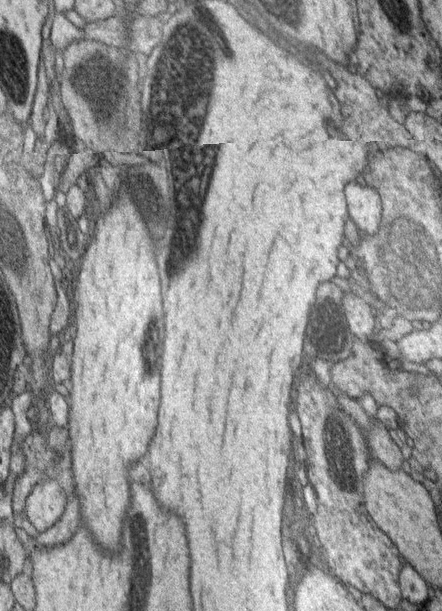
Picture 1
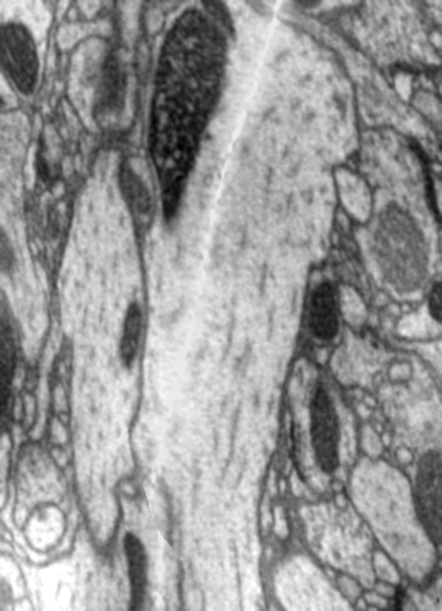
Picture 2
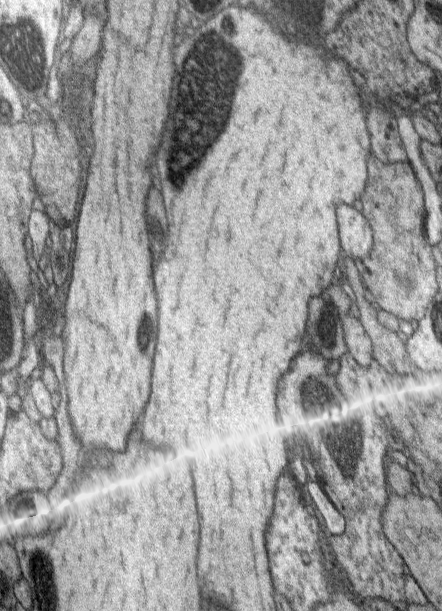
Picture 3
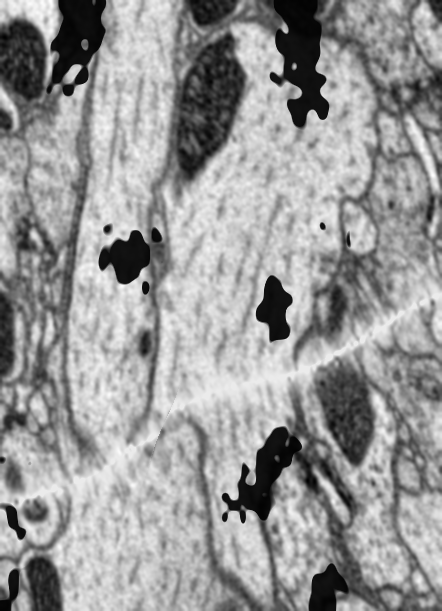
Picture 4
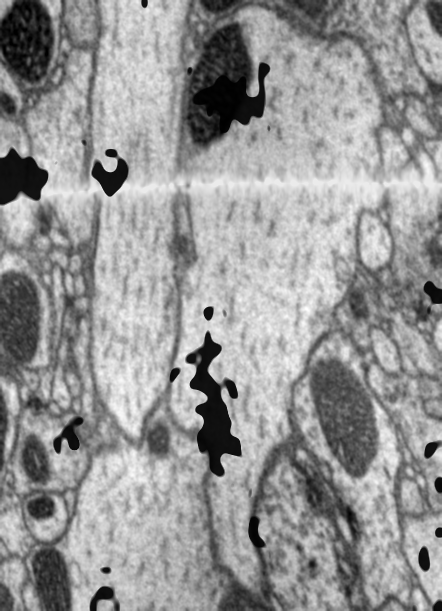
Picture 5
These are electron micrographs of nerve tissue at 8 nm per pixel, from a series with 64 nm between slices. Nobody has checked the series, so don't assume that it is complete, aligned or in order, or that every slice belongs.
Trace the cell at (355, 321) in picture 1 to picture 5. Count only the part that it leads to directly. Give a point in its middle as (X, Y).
(385, 350)

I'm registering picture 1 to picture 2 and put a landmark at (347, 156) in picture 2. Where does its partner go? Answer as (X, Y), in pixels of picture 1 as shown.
(362, 179)

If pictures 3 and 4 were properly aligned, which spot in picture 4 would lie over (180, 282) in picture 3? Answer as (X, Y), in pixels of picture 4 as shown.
(176, 295)

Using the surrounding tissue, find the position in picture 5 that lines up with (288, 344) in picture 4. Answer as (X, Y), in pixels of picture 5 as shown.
(301, 350)

